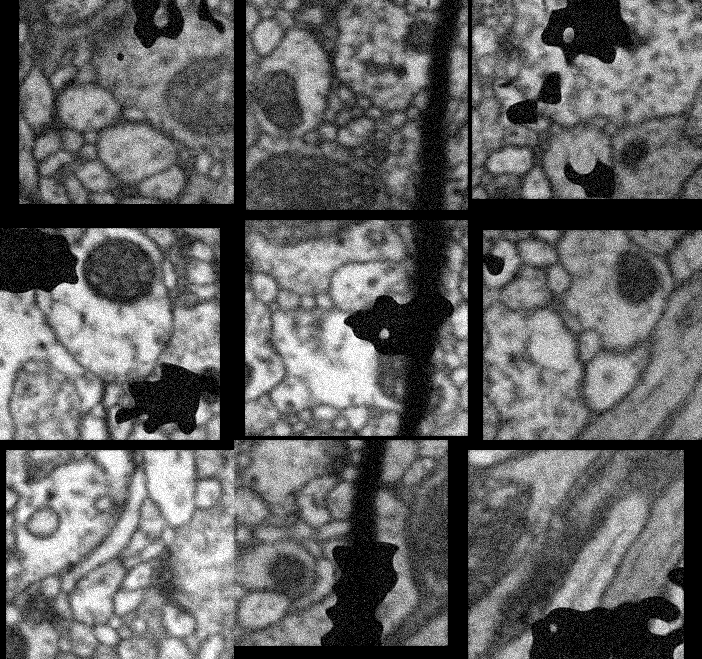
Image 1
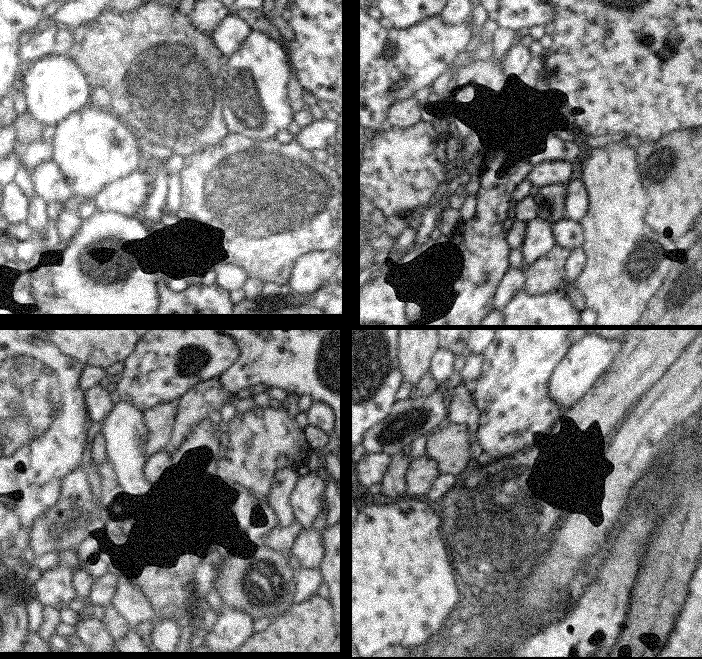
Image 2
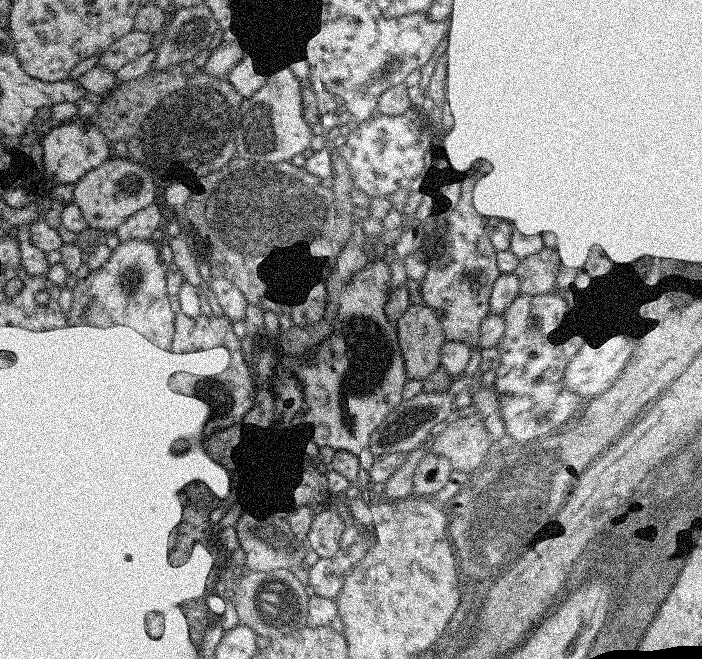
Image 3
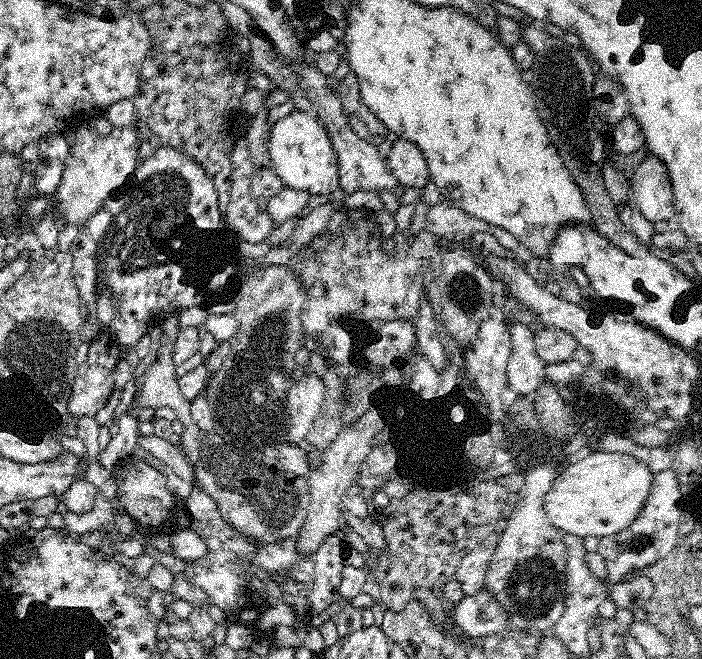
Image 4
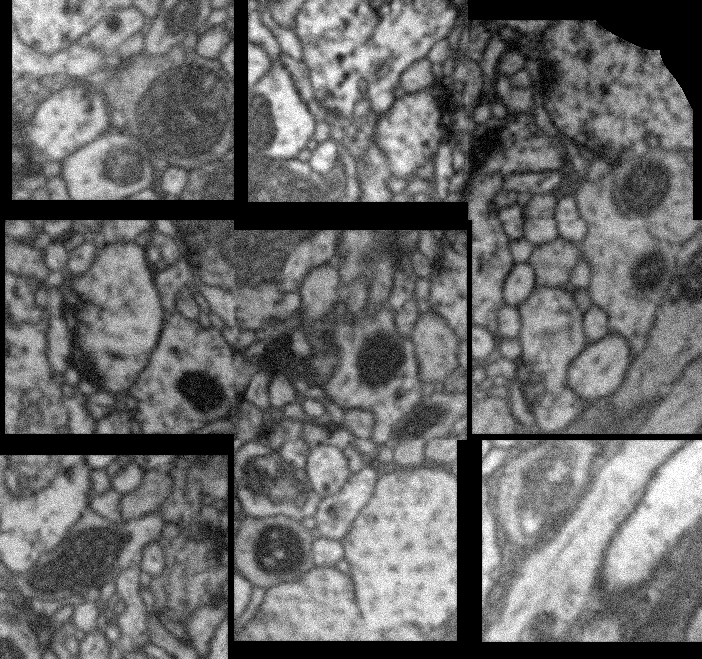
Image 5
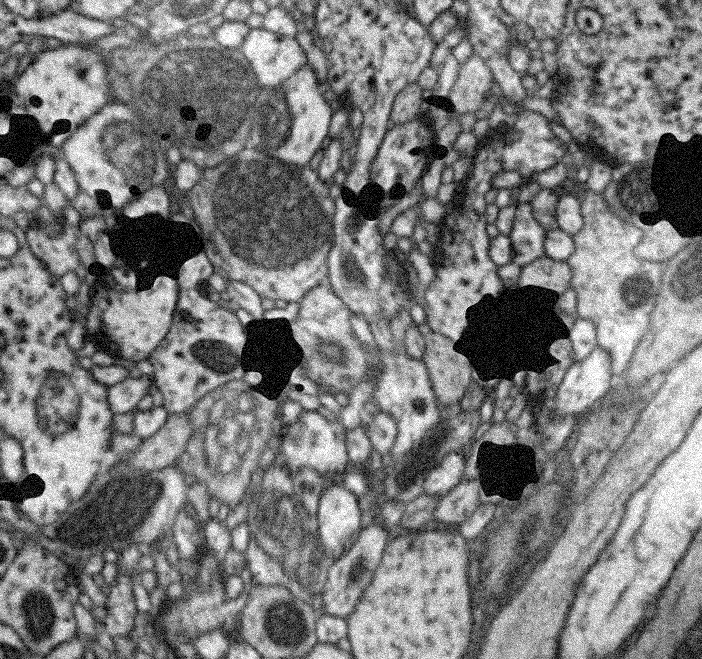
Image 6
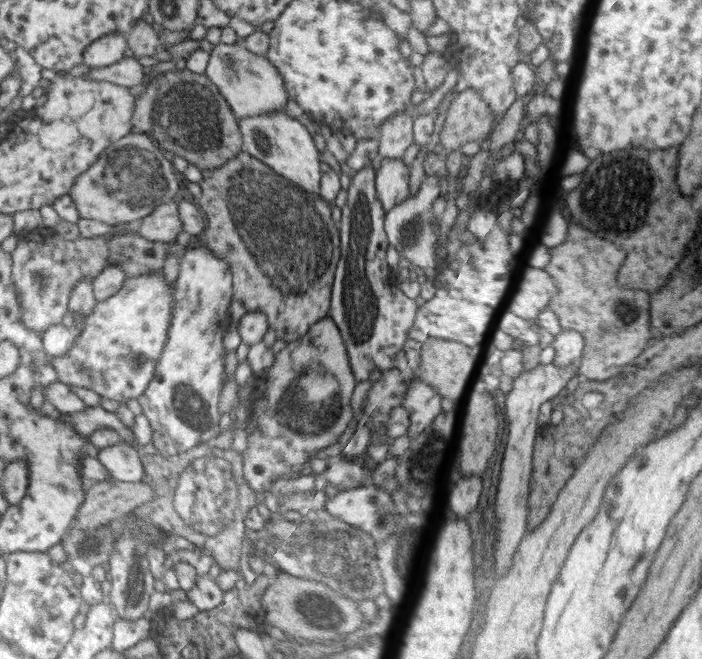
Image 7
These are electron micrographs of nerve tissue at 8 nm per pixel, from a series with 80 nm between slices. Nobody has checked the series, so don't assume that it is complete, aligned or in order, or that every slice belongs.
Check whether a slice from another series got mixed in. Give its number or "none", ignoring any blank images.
4

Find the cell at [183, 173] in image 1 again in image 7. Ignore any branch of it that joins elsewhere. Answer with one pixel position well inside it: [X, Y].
[165, 224]

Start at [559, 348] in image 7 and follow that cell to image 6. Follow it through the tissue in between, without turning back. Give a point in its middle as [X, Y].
[582, 336]

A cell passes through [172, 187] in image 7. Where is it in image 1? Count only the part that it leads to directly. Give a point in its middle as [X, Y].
[132, 151]

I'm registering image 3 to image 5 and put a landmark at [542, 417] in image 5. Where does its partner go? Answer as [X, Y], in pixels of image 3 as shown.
[524, 427]

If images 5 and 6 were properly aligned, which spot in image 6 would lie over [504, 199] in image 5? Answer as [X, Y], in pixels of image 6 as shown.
[501, 197]

